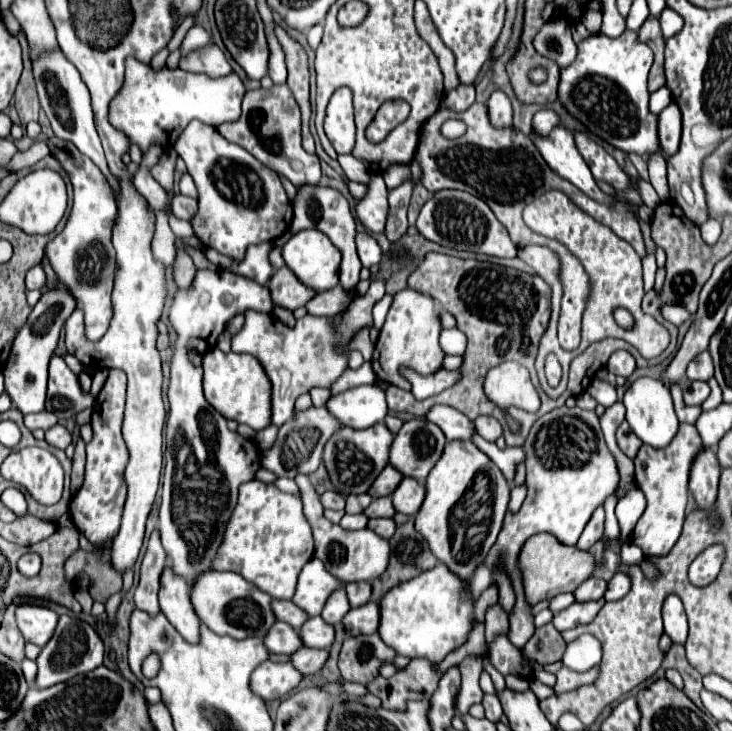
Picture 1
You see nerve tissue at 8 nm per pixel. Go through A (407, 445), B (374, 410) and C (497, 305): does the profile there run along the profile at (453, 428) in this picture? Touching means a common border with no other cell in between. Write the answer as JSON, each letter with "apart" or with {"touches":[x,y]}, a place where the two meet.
{"A":{"touches":[437,427]},"B":"apart","C":{"touches":[451,407]}}

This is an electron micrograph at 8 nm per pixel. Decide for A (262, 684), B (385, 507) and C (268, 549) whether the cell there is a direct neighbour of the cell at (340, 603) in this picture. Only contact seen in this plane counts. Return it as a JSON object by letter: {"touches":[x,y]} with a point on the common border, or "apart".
{"A":"apart","B":"apart","C":"apart"}

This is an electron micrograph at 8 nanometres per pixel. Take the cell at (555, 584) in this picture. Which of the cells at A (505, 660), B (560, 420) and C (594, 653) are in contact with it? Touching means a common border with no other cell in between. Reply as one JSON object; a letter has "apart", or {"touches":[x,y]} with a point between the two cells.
{"A":"apart","B":{"touches":[521,548]},"C":"apart"}

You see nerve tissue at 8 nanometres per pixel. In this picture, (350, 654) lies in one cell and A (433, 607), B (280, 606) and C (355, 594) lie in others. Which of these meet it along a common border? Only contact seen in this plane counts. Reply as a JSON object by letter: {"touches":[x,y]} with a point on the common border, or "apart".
{"A":{"touches":[386,643]},"B":"apart","C":"apart"}

